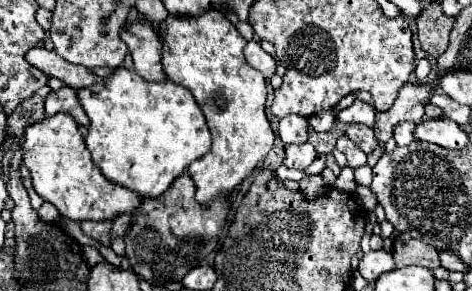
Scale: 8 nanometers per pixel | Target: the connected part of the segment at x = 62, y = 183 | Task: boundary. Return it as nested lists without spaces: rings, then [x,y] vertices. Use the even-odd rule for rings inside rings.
[[[55,114],[27,126],[23,136],[23,164],[29,168],[35,192],[51,202],[61,216],[71,220],[115,220],[119,214],[133,212],[141,206],[141,196],[133,190],[109,182],[101,170],[91,164],[89,150],[83,142],[77,122],[69,114]]]

